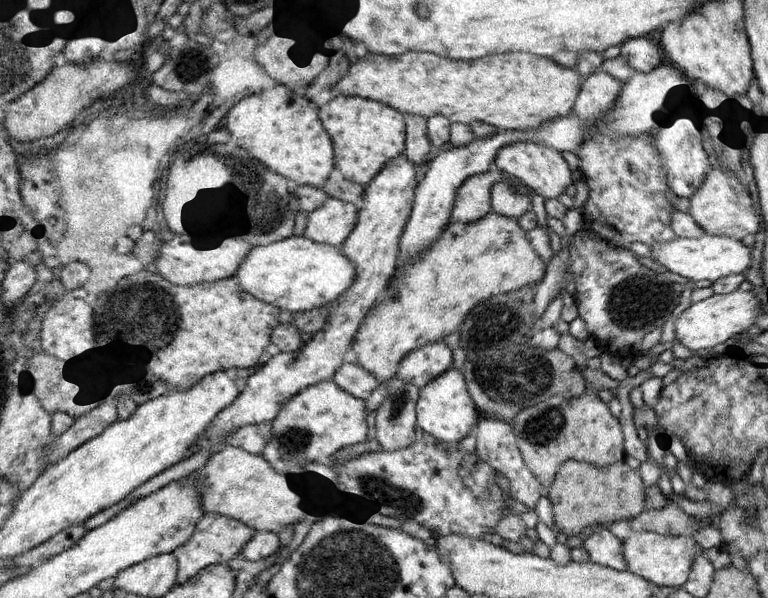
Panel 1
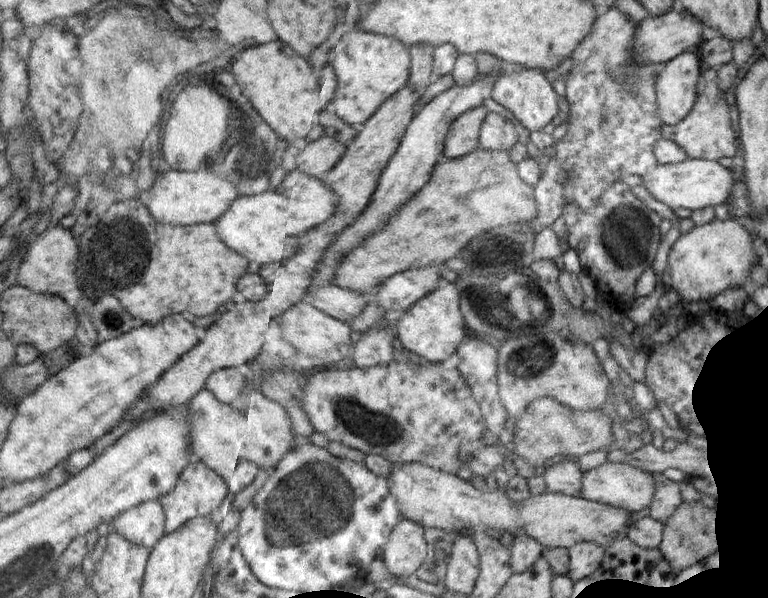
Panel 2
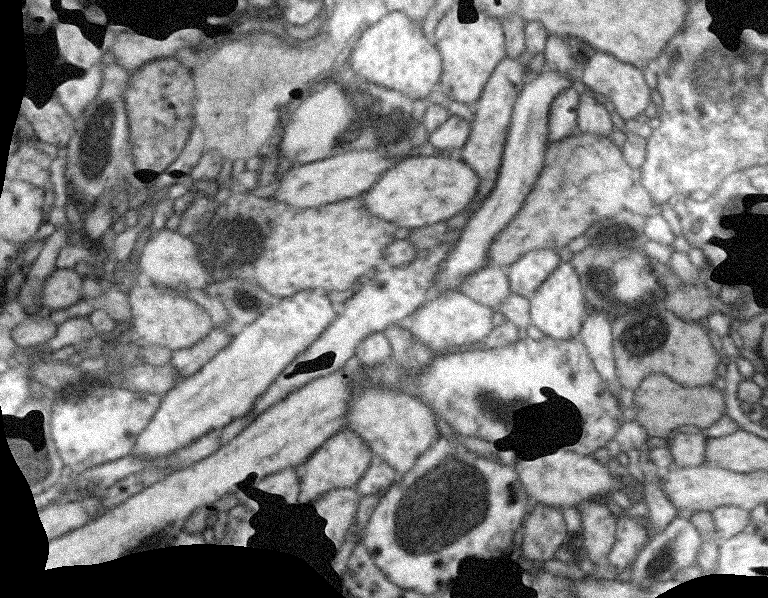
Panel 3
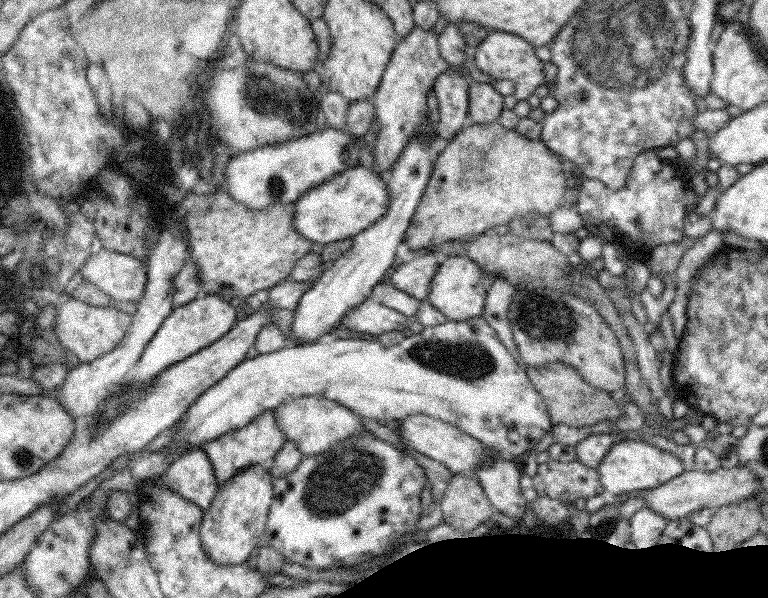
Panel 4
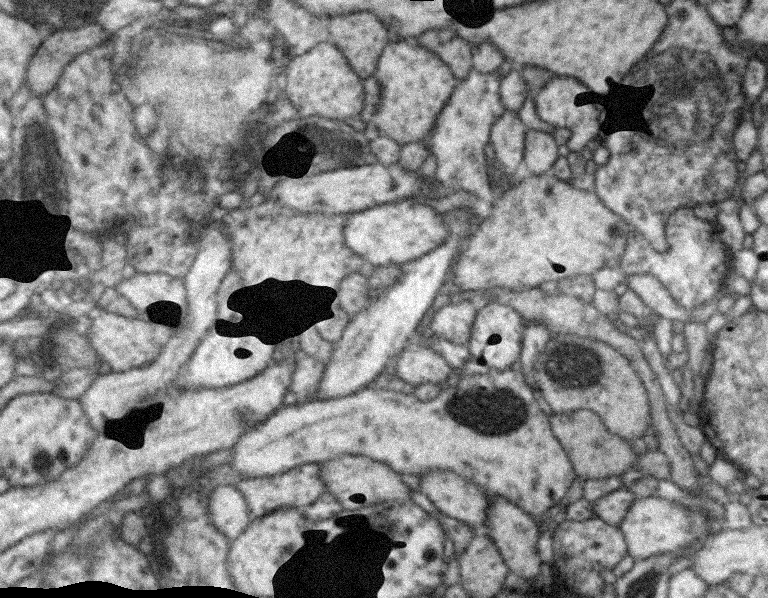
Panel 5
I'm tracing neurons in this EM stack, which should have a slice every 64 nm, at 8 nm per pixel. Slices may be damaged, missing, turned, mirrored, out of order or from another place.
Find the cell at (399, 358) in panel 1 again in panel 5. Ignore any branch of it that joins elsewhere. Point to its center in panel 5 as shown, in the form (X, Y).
(540, 230)

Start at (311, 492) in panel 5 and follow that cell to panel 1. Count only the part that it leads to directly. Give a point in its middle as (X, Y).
(218, 540)

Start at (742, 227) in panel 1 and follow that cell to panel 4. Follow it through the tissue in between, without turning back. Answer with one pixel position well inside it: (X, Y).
(741, 79)

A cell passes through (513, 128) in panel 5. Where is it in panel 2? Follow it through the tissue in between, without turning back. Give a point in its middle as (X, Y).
(463, 139)

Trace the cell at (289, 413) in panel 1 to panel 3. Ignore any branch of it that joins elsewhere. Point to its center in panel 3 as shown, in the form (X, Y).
(451, 319)

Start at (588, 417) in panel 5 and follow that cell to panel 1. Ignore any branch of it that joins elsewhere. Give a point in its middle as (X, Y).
(581, 495)

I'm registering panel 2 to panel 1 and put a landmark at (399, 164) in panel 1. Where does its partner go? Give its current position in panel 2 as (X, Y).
(396, 103)

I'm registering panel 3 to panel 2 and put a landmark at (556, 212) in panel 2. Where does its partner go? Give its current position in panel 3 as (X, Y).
(661, 199)

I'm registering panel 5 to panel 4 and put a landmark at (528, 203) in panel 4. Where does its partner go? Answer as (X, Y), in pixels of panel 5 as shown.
(571, 260)

